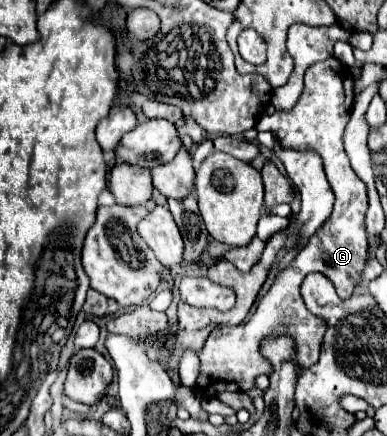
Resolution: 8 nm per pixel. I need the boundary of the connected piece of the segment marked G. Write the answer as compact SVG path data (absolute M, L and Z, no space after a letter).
M339 60L311 64L305 72L305 90L297 106L291 112L261 116L255 126L259 132L275 134L275 138L285 148L313 148L323 158L325 174L335 194L335 204L327 222L315 232L315 236L309 238L309 242L299 250L291 264L277 274L275 284L261 298L251 320L239 326L219 326L209 334L203 350L199 352L199 374L205 374L211 382L225 382L225 390L249 392L255 388L257 376L271 374L271 364L261 356L259 342L263 342L263 338L267 338L275 326L289 326L287 330L291 330L291 338L295 338L295 362L299 362L299 368L313 366L319 360L319 348L327 324L323 318L317 318L305 308L305 302L299 294L299 286L309 272L321 272L327 276L333 282L339 298L349 298L355 292L355 284L359 282L359 274L367 258L367 234L363 226L367 212L367 188L351 170L349 158L343 150L343 130L349 122L353 106L351 84L353 76L349 68Z

